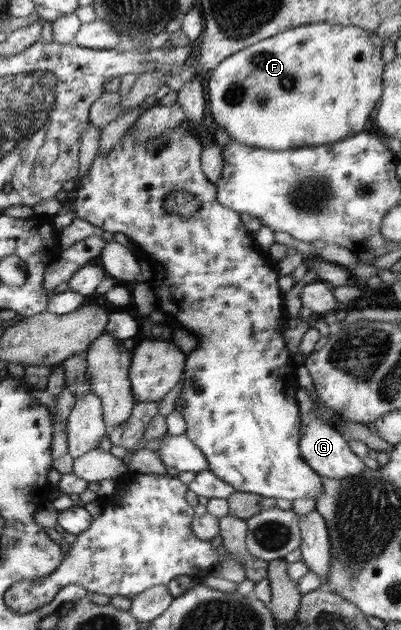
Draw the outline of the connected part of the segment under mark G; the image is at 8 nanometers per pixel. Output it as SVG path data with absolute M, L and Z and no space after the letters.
M300 387L295 396L299 409L299 418L301 419L299 450L308 466L311 466L314 472L317 472L321 477L332 479L356 477L362 473L362 470L367 468L362 461L363 458L352 452L346 438L334 428L334 425L324 423L315 402L311 400L308 392Z

